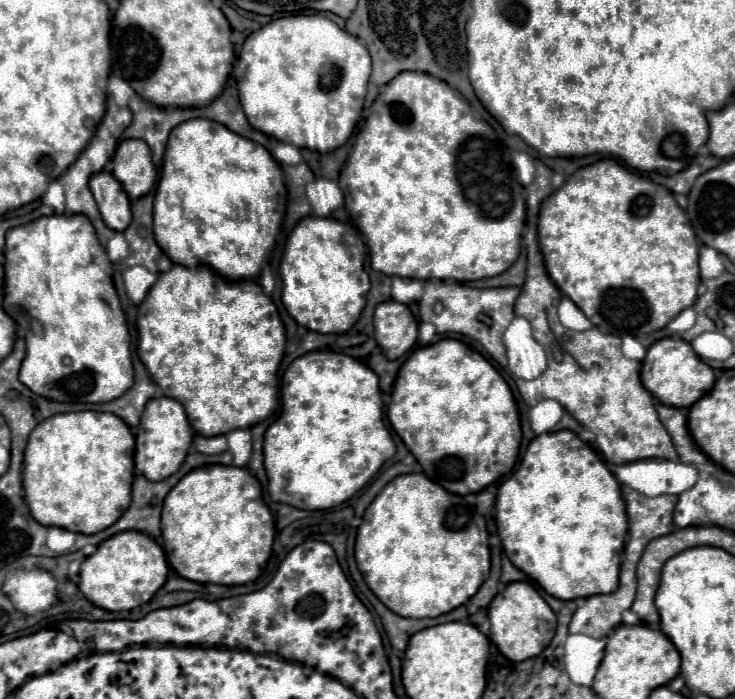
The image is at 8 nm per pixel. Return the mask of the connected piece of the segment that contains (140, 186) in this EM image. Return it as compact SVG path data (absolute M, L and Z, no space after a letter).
M141 139L121 141L113 157L113 175L119 179L131 199L147 195L157 179L147 143Z

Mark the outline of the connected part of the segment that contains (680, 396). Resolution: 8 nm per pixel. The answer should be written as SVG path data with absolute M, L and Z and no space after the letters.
M665 337L655 341L647 349L647 357L643 359L641 369L641 381L663 405L687 409L713 389L715 373L699 355L695 355L693 347L687 341Z

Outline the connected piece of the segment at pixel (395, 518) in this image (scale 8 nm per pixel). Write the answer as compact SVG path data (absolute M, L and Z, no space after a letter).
M423 473L399 475L373 499L357 529L355 561L369 589L379 601L407 617L437 617L467 603L481 583L489 577L491 567L489 533L484 518L461 497L445 491Z

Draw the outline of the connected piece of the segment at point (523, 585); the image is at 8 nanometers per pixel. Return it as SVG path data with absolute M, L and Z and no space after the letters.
M513 581L495 599L489 603L489 621L491 621L491 639L509 661L523 661L539 655L553 639L557 619L551 607L543 601L539 591L527 581Z

